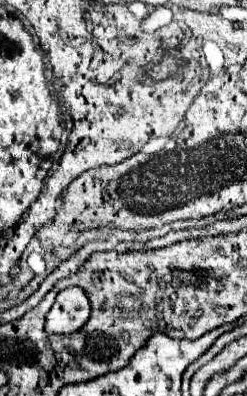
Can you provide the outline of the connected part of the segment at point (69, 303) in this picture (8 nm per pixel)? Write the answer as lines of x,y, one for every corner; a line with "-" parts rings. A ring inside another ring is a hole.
66,288
58,294
46,314
44,330
48,334
74,334
90,318
90,300
82,288

